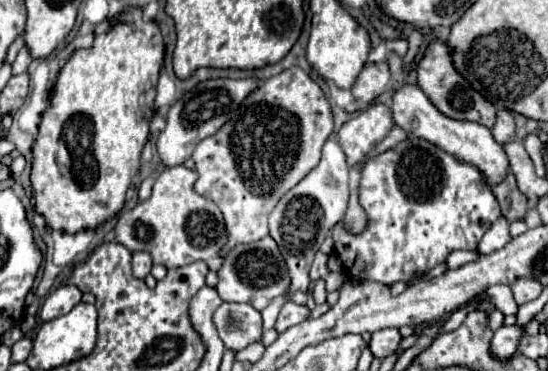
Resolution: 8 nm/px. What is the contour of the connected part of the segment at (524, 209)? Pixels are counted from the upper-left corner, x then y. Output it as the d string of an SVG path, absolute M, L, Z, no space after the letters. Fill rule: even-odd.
M510 173L500 185L492 187L494 197L500 203L502 215L512 223L512 221L524 221L526 213L528 213L528 199L522 197L518 185L516 185L516 177Z

